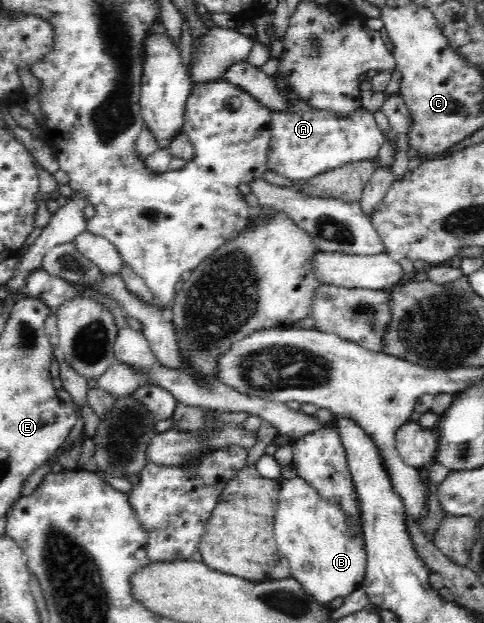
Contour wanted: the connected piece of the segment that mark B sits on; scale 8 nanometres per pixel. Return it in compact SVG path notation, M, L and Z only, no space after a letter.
M301 477L280 481L278 504L273 521L273 532L277 548L289 561L289 574L302 584L307 595L315 602L328 606L332 599L350 595L363 584L366 568L365 540L363 534L354 534L346 522L345 511L327 503L314 487Z

